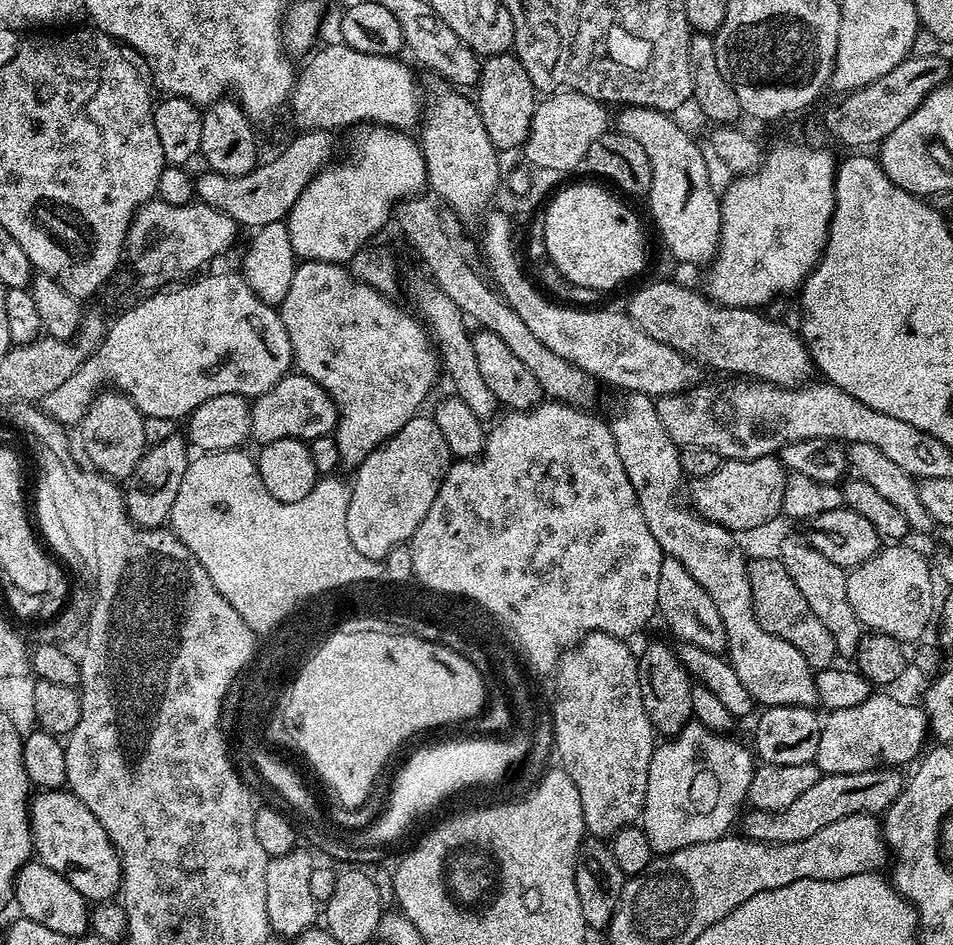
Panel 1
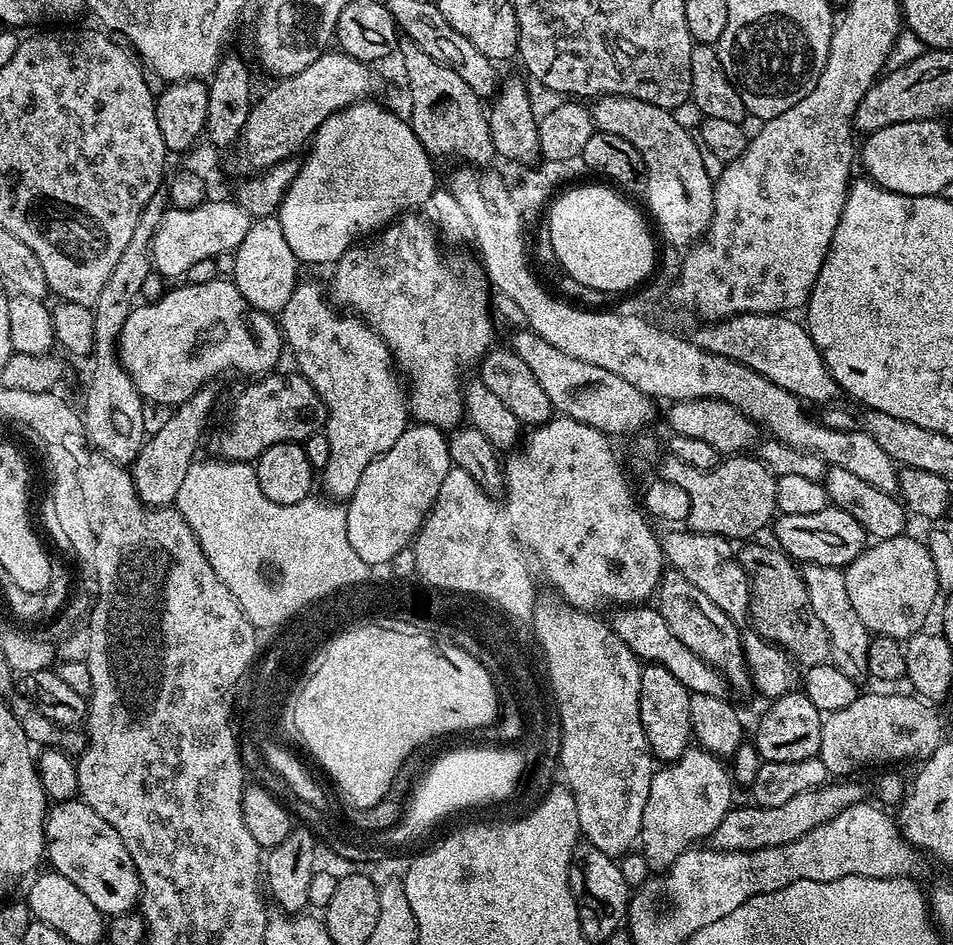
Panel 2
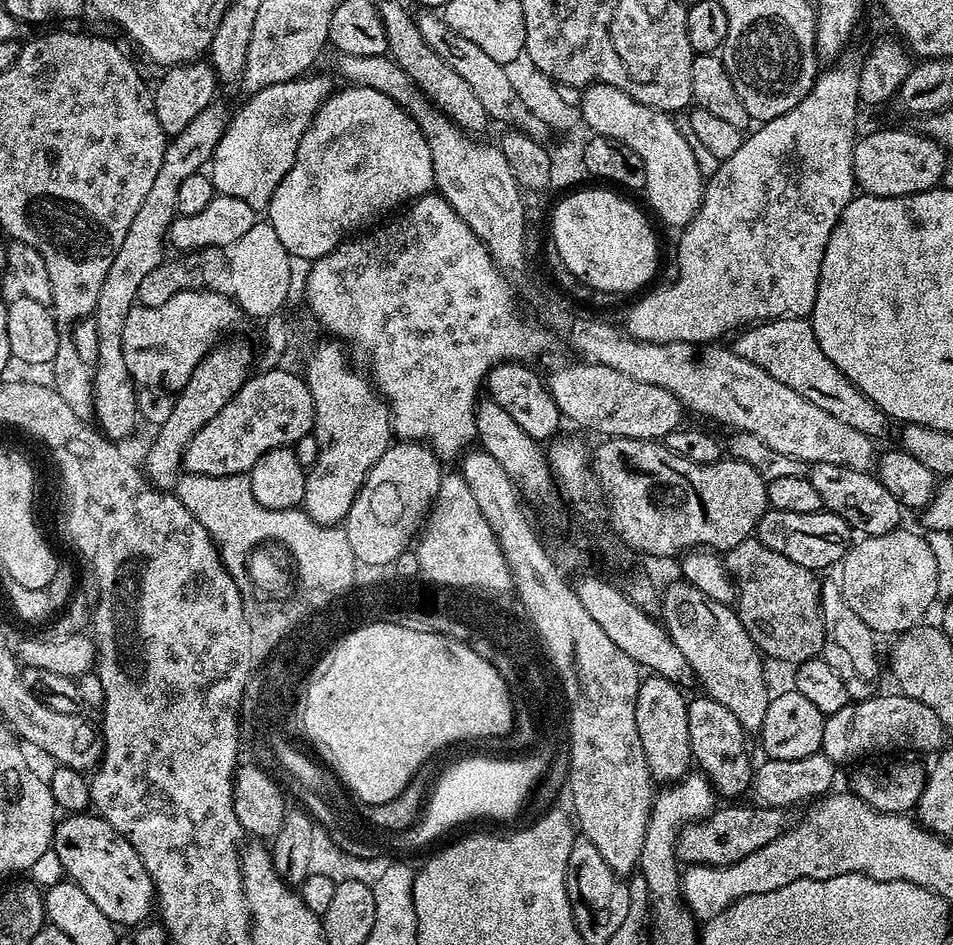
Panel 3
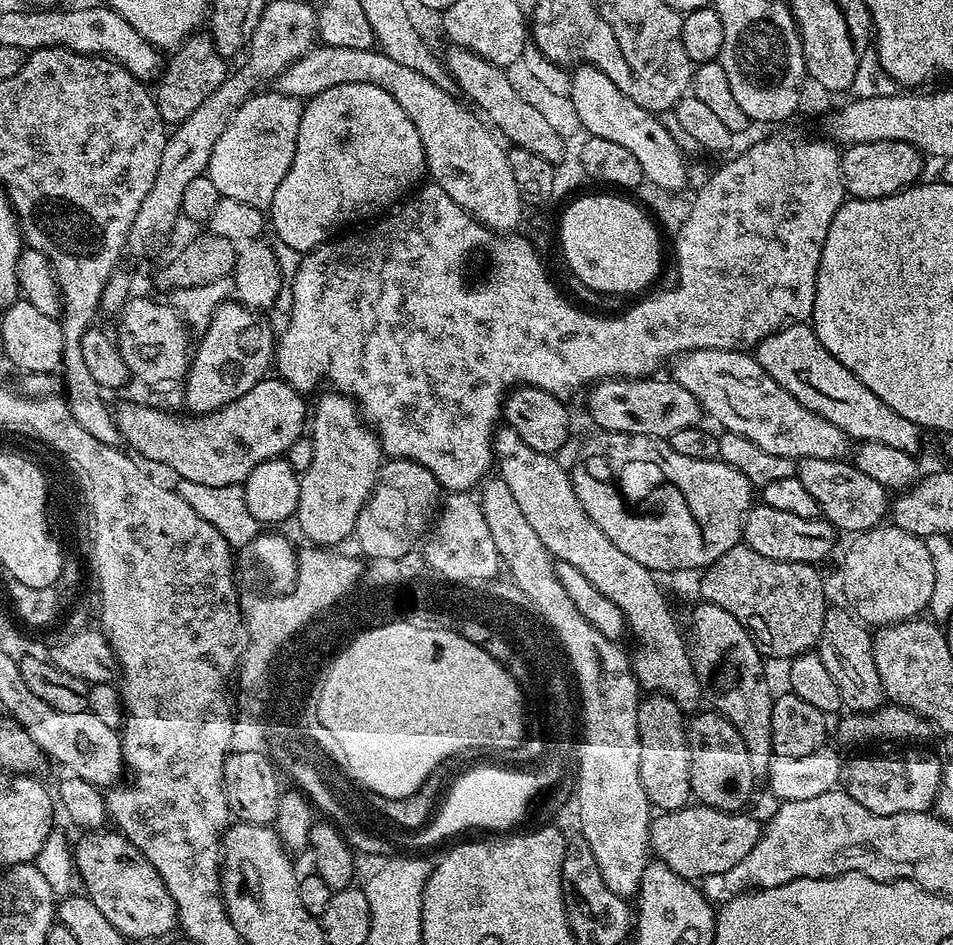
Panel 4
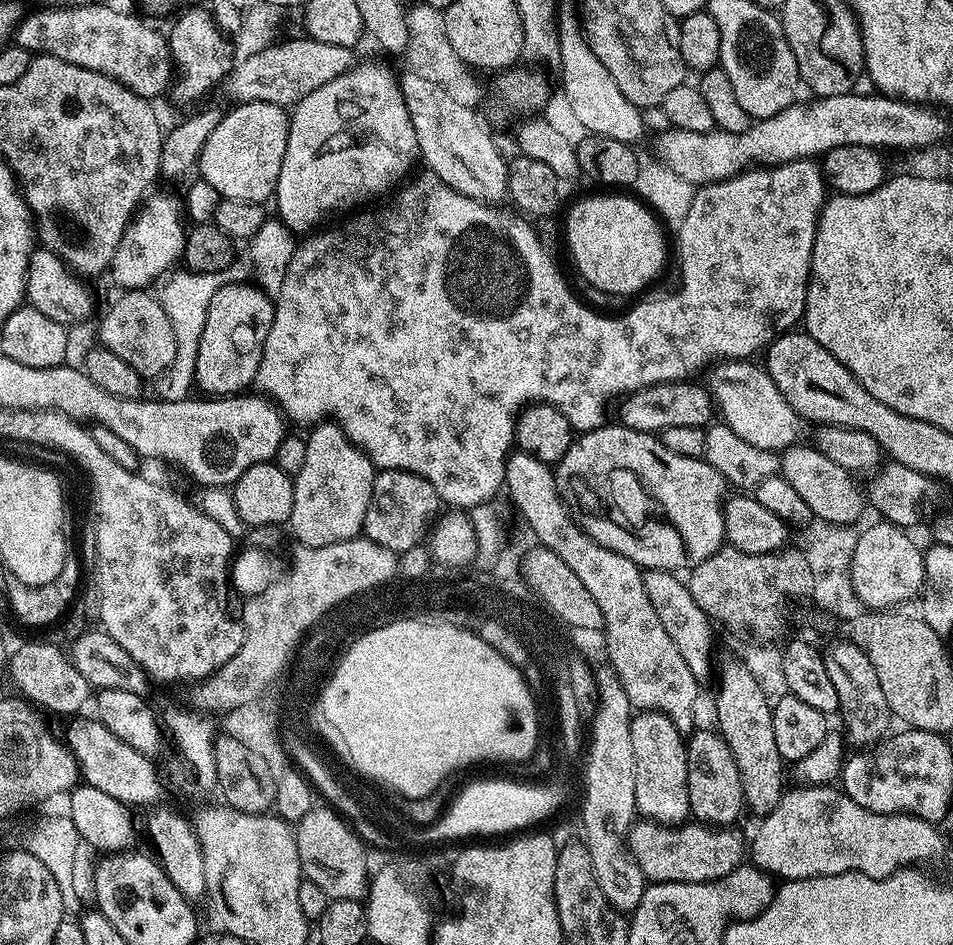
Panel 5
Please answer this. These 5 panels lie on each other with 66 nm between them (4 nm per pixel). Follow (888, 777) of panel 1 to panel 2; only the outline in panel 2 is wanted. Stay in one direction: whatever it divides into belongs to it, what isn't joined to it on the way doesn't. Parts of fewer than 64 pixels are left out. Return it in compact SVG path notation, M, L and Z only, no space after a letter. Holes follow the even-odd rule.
M840 778L824 784L821 788L806 790L795 798L782 802L782 806L734 806L725 816L715 821L716 829L712 832L711 847L718 852L749 852L794 842L802 838L802 834L810 834L814 826L822 826L822 822L828 822L830 818L846 810L846 806L854 806L865 799L863 786L855 784L854 780Z

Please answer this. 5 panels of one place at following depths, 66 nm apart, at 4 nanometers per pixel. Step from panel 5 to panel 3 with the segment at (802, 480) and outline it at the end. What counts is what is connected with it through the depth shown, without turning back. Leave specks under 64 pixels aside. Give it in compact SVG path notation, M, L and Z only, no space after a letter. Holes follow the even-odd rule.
M813 464L807 475L810 482L814 482L814 490L822 497L824 508L829 512L838 514L851 526L853 533L861 537L890 534L901 527L902 509L898 498L882 486L882 482L872 472L859 472L850 470L846 466L833 464Z

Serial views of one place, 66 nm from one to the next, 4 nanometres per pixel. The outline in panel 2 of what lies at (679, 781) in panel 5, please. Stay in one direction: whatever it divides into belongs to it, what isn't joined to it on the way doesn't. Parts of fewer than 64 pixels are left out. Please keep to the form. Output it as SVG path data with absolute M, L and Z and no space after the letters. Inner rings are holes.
M645 663L640 669L642 690L640 691L640 721L646 734L646 742L653 757L660 762L677 760L693 743L690 726L690 694L670 670L661 664Z

